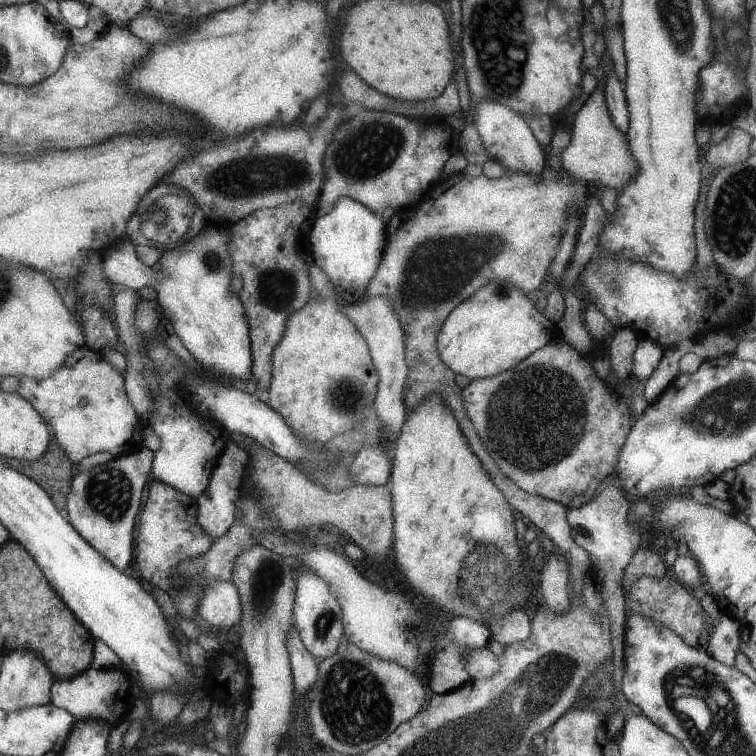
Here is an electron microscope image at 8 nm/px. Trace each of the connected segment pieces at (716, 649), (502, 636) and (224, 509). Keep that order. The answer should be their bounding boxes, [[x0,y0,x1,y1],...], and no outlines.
[[707,615,740,667],[488,608,531,646],[197,442,247,541]]

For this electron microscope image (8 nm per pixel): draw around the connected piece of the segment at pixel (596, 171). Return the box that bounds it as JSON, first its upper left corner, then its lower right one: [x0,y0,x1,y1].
[558,62,637,193]

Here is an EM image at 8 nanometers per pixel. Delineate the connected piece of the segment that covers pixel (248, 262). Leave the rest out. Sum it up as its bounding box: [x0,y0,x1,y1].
[230,200,314,389]

